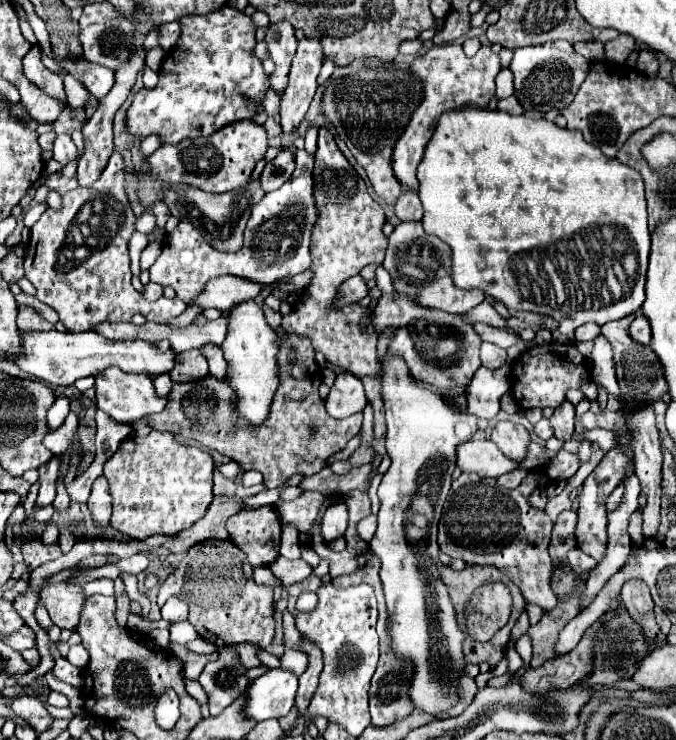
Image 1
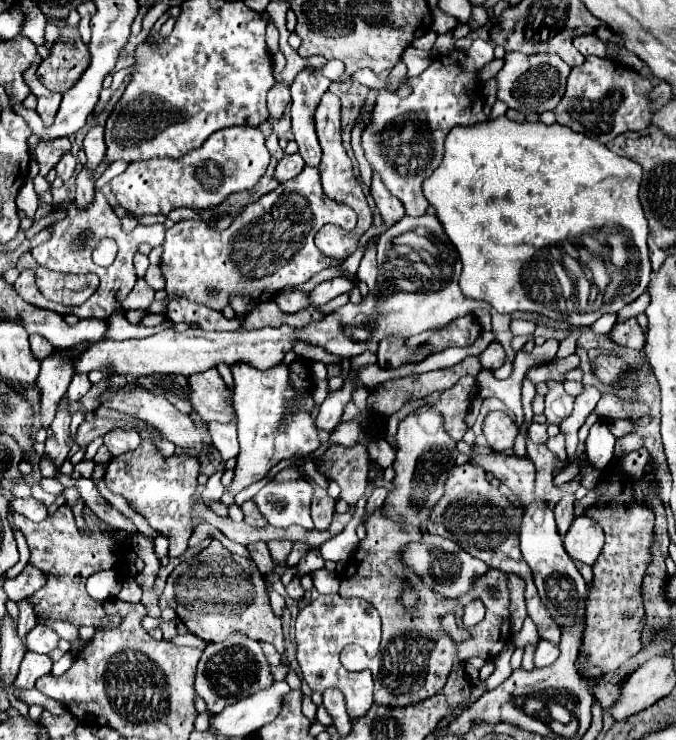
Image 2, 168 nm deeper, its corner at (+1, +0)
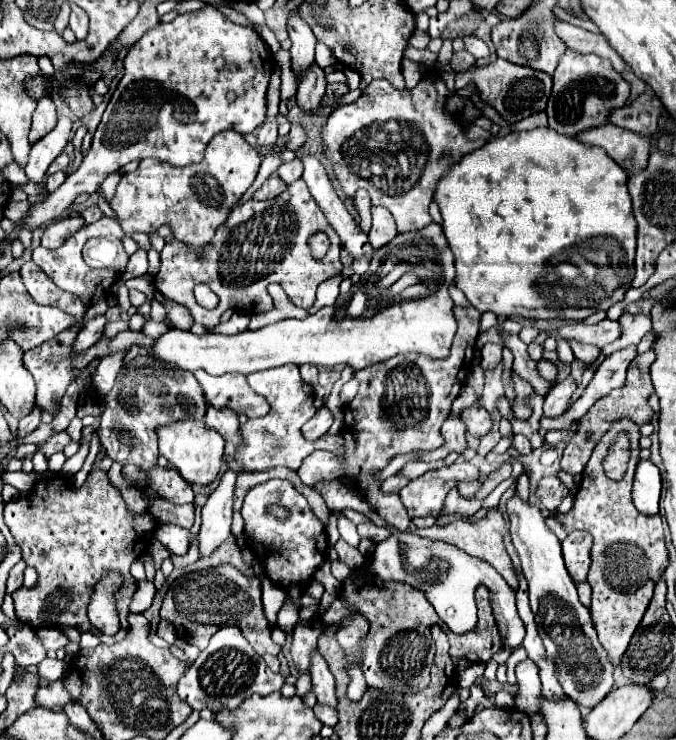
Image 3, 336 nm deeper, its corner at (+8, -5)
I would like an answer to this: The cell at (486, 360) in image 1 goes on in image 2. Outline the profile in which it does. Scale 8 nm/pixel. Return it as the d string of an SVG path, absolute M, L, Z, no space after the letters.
M492 342L478 358L480 358L480 364L482 368L488 368L488 370L496 370L504 364L504 348L498 344L498 342Z

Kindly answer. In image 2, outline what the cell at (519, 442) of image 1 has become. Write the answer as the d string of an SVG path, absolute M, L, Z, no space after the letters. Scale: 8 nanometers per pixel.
M490 412L484 420L484 436L492 450L512 450L518 436L516 422L506 412Z

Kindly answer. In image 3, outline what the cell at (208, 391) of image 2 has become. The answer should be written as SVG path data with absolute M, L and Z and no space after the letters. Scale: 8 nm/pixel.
M213 407L207 409L207 415L205 415L205 423L215 429L217 433L221 433L227 441L227 447L225 447L225 461L231 463L235 459L235 451L237 447L243 443L241 439L241 433L239 433L239 419L233 411L215 411Z

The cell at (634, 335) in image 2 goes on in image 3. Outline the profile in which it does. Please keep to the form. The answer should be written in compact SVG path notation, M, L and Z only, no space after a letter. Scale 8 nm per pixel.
M603 319L601 323L597 325L583 325L583 323L573 323L573 325L563 325L555 331L541 331L537 337L535 337L535 343L539 343L543 347L545 339L549 335L557 335L561 339L577 339L581 343L591 343L591 345L597 345L597 347L603 347L611 341L615 341L615 337L621 335L621 327L617 321L611 321L611 319Z

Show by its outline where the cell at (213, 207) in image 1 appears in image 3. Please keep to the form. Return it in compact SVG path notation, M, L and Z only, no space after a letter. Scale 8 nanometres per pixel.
M273 173L273 175L263 183L263 187L255 191L253 199L259 199L259 201L261 201L261 199L275 199L275 197L281 195L285 189L287 189L287 185L279 179L277 173Z

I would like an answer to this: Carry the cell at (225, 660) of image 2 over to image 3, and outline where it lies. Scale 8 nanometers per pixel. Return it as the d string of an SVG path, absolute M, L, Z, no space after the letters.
M227 625L227 627L221 627L211 637L209 647L205 651L201 651L197 661L179 679L177 695L185 703L189 703L195 711L201 711L207 707L213 713L217 713L221 709L235 709L237 703L251 697L253 693L267 695L273 691L281 691L283 683L285 683L283 675L273 673L265 665L263 657L259 657L253 651L253 647L247 643L247 639L239 631L239 627Z

